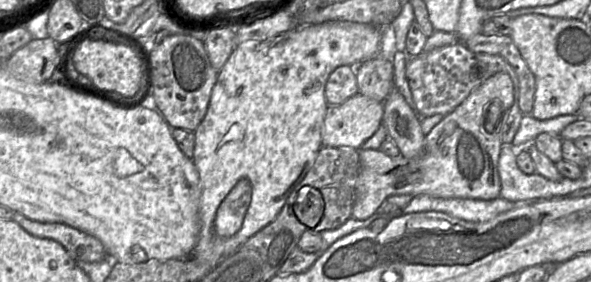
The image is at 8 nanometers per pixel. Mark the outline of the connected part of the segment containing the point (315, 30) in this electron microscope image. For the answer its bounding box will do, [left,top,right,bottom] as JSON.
[190,21,382,263]

